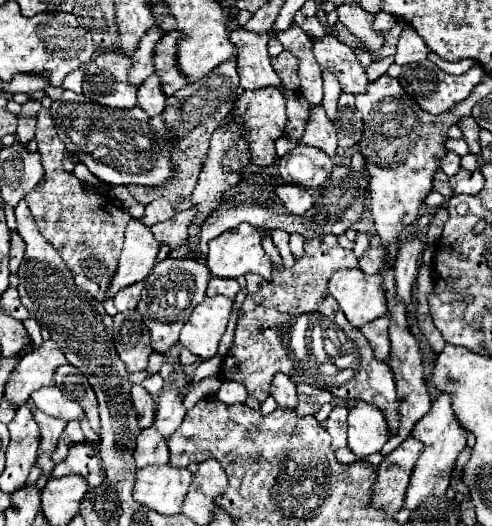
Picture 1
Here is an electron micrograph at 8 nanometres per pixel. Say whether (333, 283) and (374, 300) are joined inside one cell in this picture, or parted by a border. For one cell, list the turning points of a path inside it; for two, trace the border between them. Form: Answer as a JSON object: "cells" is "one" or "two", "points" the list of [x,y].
{"cells":"one","points":[[354,290]]}

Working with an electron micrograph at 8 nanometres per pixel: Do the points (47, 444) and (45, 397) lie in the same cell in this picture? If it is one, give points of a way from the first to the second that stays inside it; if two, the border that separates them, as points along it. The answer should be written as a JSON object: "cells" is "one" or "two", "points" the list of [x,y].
{"cells":"two","points":[[31,399],[43,413],[59,418],[59,421],[66,421],[67,423]]}

